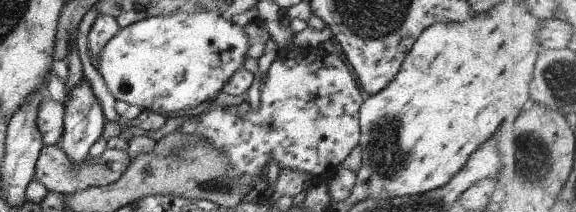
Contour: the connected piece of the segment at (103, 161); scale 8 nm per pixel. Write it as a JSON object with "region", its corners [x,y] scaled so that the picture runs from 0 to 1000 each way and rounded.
{"region":[[[104,679],[89,689],[75,684],[59,783],[59,830],[64,858],[75,868],[82,901],[101,906],[108,920],[125,920],[158,882],[181,882],[196,868],[220,792],[227,741],[203,703],[182,703],[163,750],[165,774],[155,764],[153,736],[142,769],[132,778],[108,712]]]}

